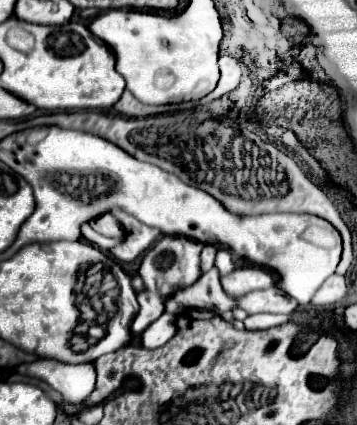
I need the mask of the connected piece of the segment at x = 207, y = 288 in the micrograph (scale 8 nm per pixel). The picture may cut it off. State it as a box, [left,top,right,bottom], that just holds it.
[165,267,234,313]

